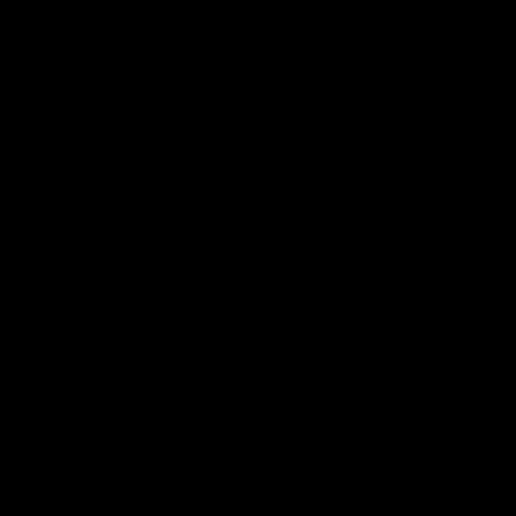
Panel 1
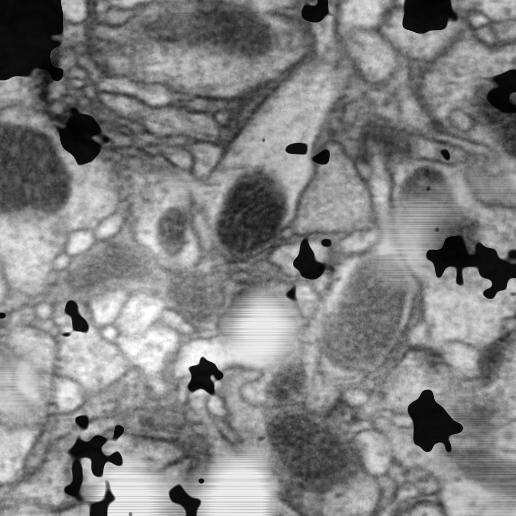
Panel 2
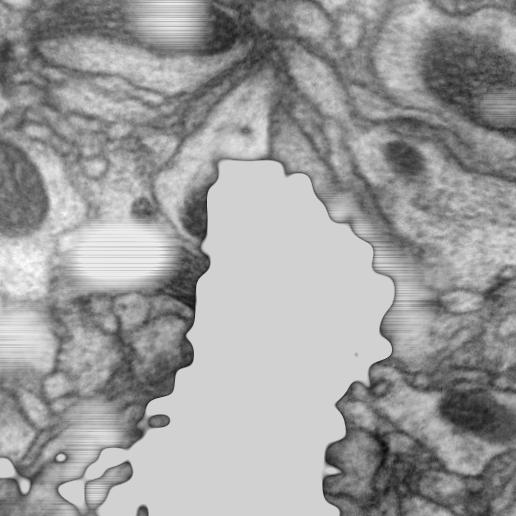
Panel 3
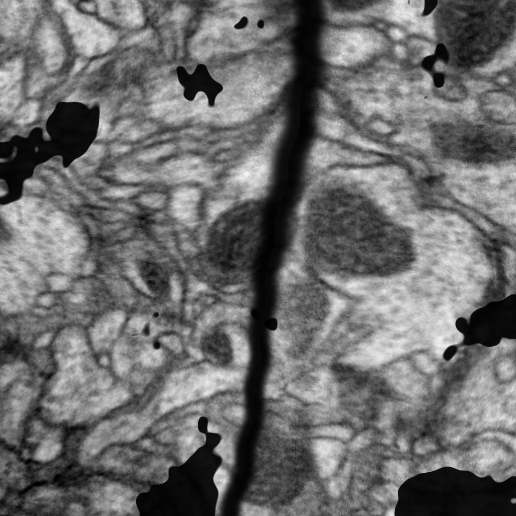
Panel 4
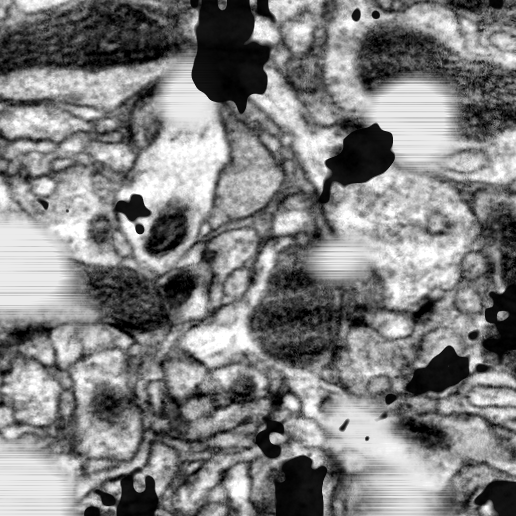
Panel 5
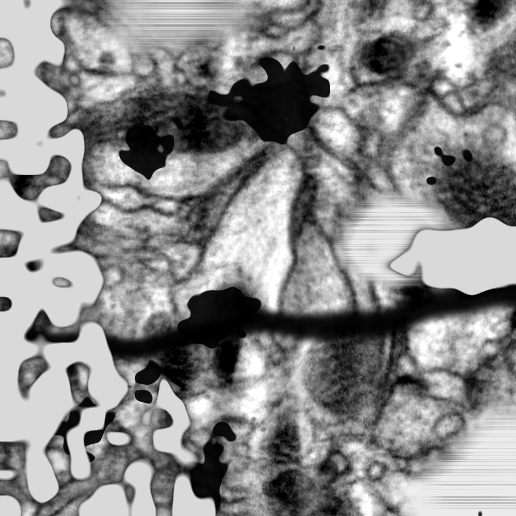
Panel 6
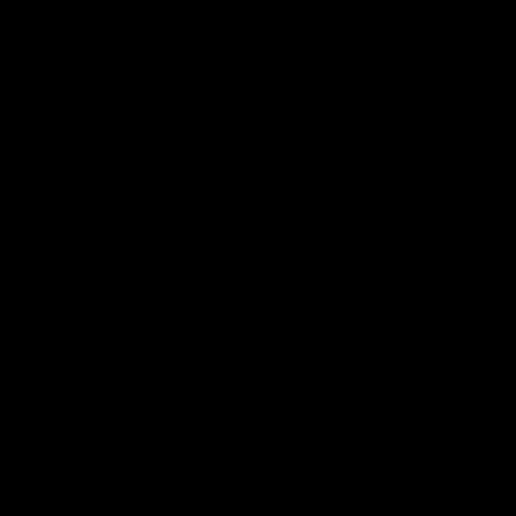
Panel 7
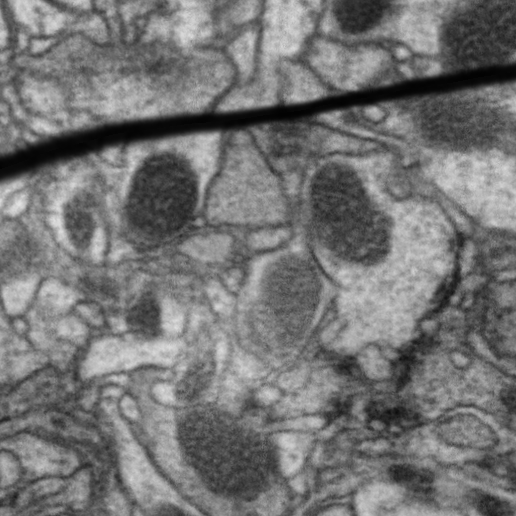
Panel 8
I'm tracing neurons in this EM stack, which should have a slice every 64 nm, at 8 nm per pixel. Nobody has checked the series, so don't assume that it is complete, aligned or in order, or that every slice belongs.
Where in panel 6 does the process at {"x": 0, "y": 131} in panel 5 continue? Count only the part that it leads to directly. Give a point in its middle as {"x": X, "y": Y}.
{"x": 148, "y": 223}

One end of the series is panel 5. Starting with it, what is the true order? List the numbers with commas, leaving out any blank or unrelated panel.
5, 3, 6, 2, 8, 4

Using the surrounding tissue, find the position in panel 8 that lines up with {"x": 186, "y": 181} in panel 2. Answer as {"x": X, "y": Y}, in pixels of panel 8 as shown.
{"x": 94, "y": 161}

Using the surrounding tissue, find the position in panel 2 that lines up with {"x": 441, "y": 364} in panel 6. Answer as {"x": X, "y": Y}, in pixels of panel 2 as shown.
{"x": 456, "y": 335}

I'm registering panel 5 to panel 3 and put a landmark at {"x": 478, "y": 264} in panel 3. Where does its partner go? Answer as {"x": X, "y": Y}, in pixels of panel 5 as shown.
{"x": 408, "y": 282}

